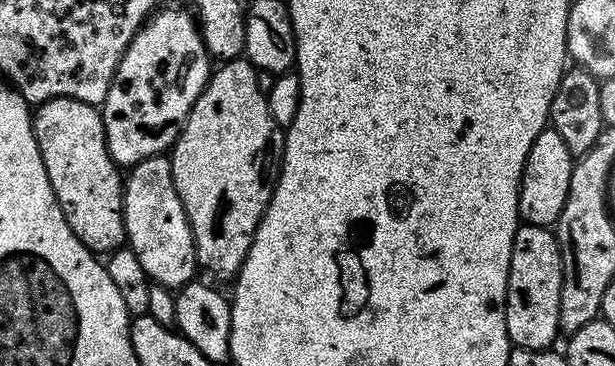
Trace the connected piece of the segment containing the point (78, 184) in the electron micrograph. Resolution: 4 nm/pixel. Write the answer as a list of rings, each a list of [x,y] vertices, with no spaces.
[[[55,97],[35,106],[32,130],[50,179],[50,187],[70,223],[70,231],[97,255],[107,255],[125,244],[124,177],[110,155],[104,119],[95,105]]]

